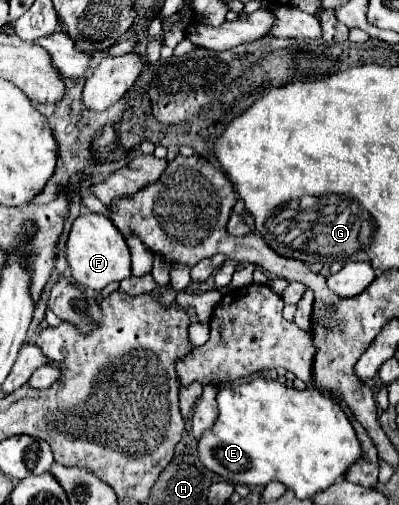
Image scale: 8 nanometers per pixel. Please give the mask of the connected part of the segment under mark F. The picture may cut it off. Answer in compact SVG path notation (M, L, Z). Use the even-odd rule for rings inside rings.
M84 214L74 220L66 242L66 260L72 270L72 278L92 290L102 290L110 282L120 282L130 276L130 250L126 240L114 224L100 214Z

